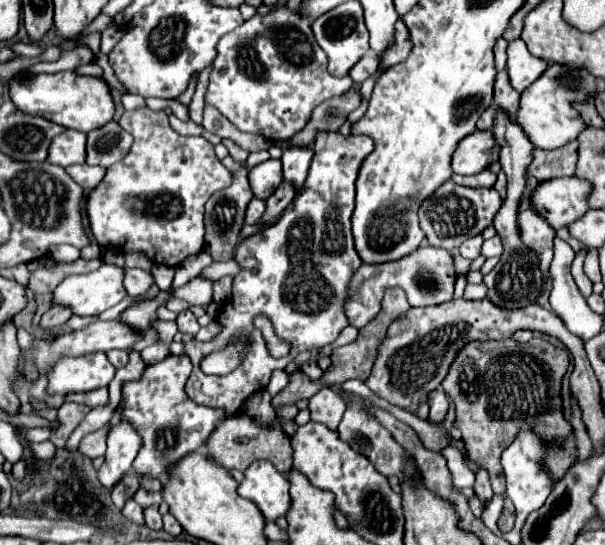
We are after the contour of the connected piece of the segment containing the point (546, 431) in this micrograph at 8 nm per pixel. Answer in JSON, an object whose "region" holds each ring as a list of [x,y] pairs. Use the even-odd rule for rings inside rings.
{"region":[[[533,337],[527,343],[517,343],[507,339],[501,343],[469,343],[457,363],[449,369],[443,389],[453,399],[457,409],[455,425],[463,433],[467,457],[483,465],[491,475],[491,485],[495,493],[505,491],[505,477],[501,471],[501,453],[515,439],[521,429],[535,429],[537,433],[557,439],[557,447],[545,457],[545,467],[549,467],[555,481],[565,475],[565,467],[575,461],[575,447],[569,445],[571,425],[563,419],[561,411],[561,379],[569,367],[569,353],[541,337]]]}

